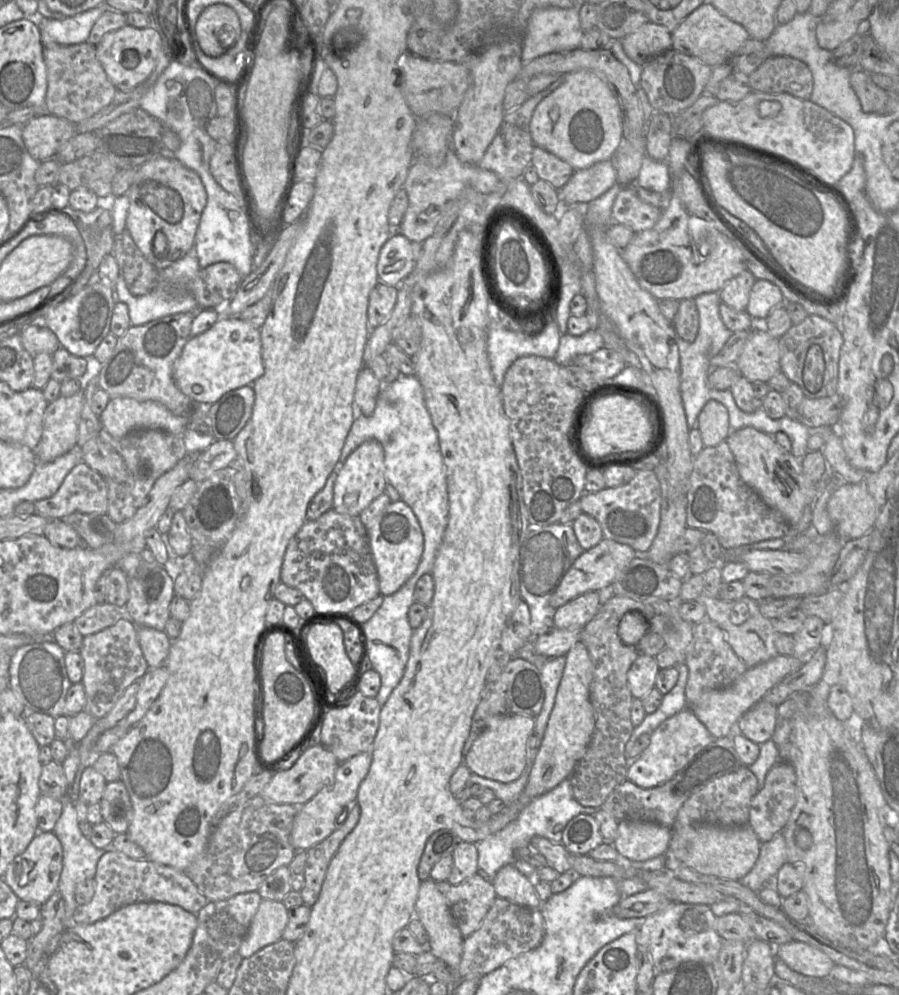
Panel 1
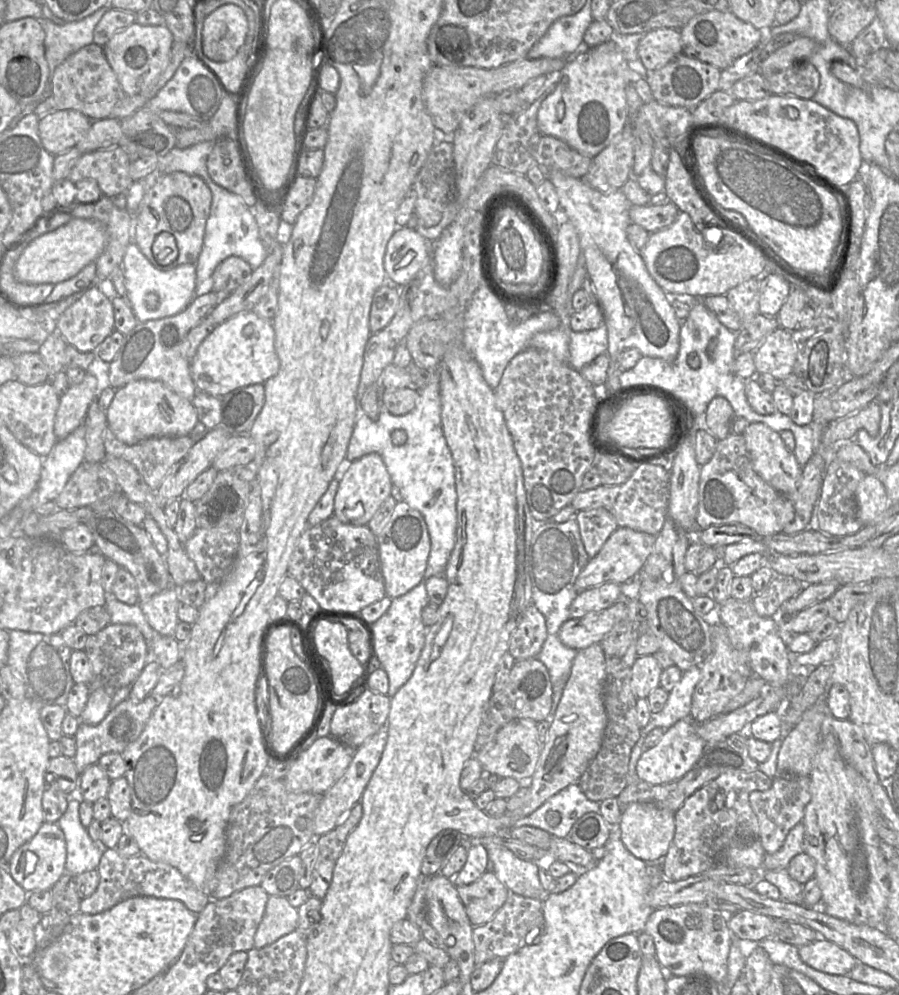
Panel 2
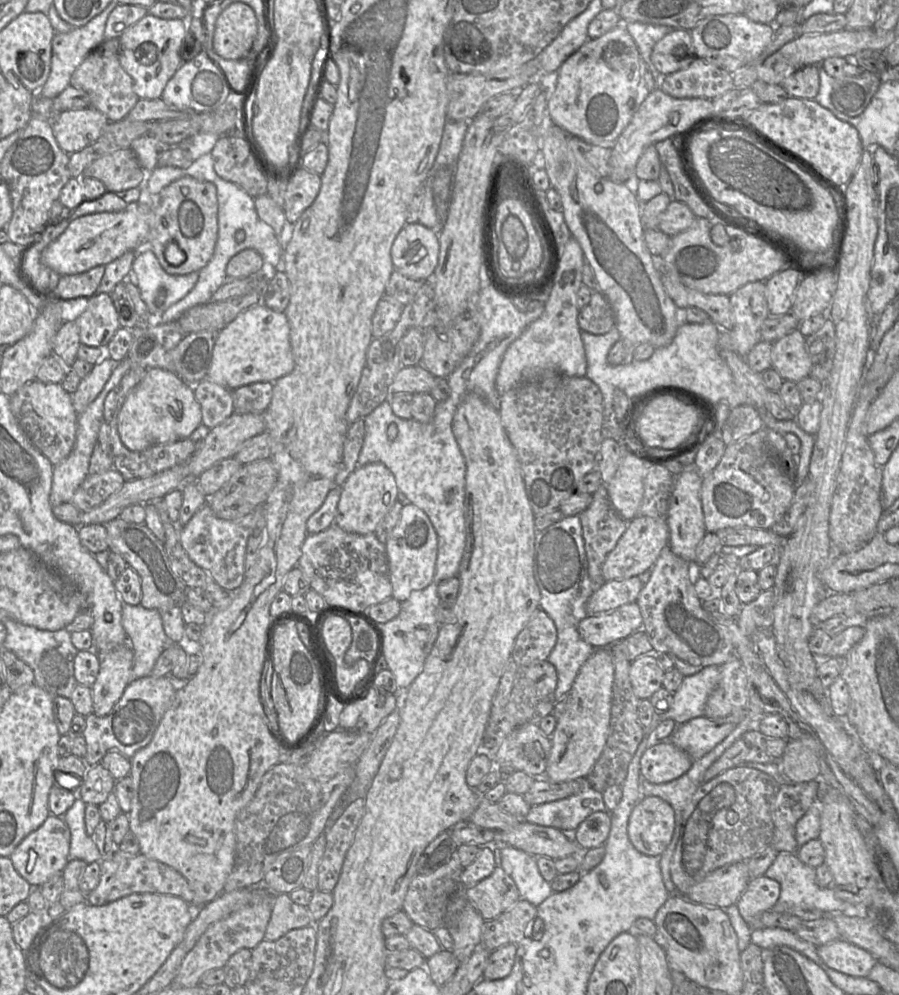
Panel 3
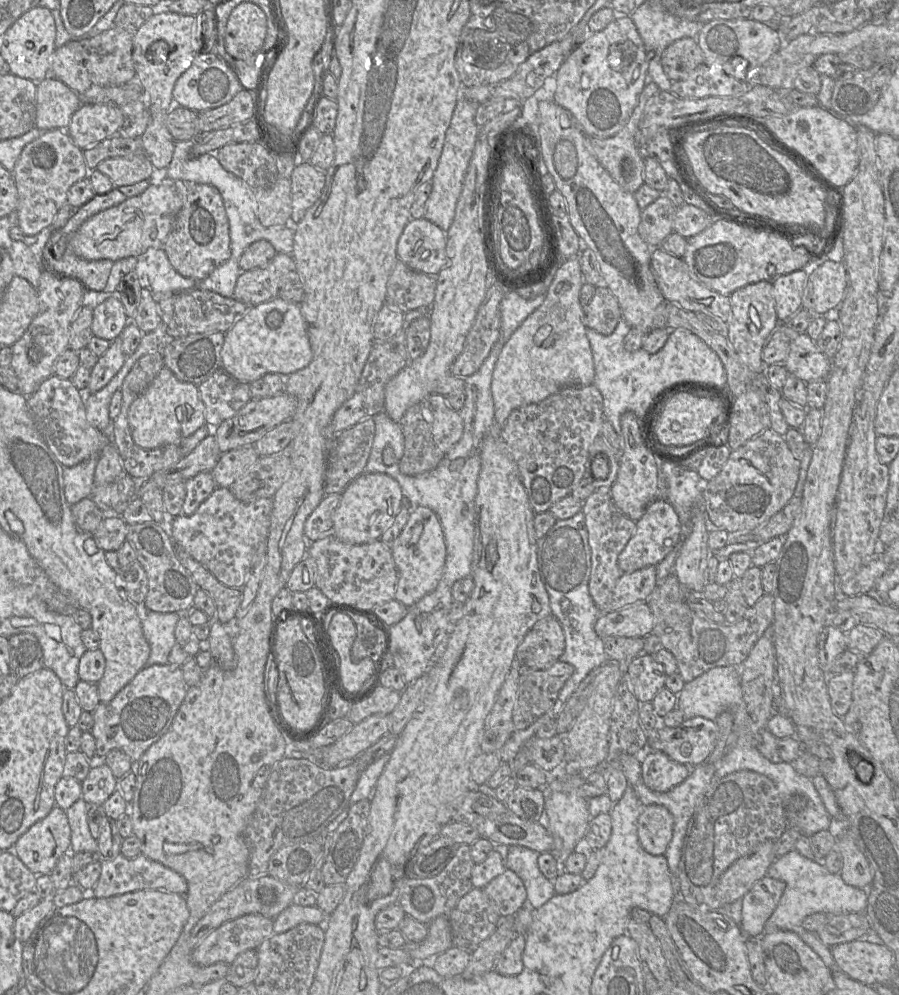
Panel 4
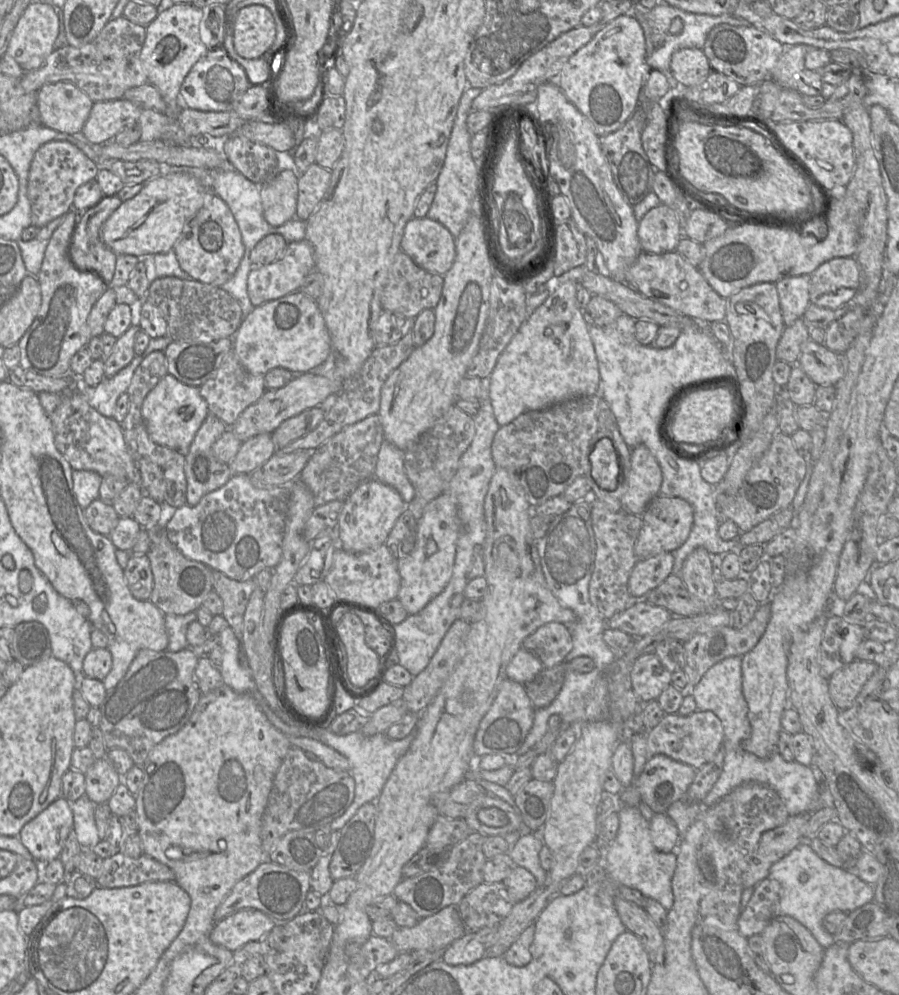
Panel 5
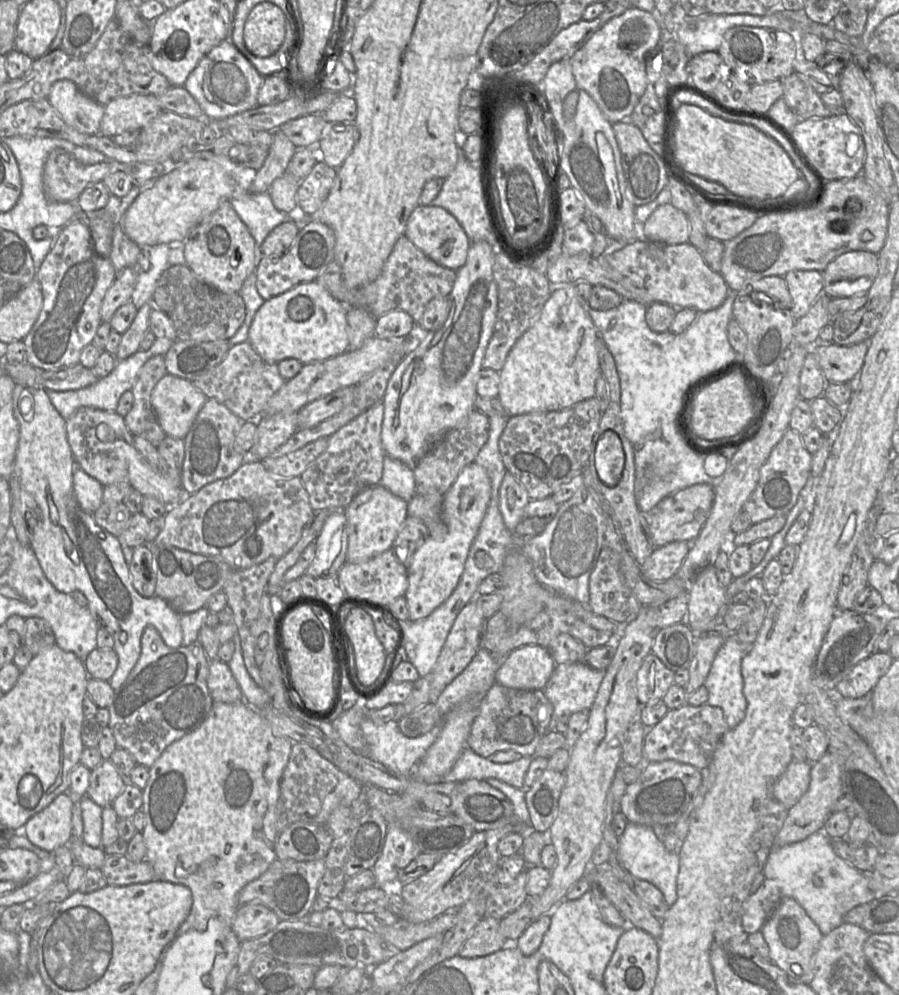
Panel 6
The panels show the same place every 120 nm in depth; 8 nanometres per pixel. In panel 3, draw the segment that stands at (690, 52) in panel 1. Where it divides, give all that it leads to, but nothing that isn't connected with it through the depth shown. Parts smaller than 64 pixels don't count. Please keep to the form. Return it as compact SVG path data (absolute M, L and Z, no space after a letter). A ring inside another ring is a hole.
M744 14L709 16L690 30L696 58L703 59L728 73L734 73L756 60L772 41L773 33L770 25L753 22Z

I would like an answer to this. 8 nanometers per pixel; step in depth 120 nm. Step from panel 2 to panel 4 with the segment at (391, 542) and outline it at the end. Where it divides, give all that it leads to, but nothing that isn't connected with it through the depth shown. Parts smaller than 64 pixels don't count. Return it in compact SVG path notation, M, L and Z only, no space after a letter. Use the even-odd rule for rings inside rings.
M418 506L411 509L408 521L391 548L398 570L395 599L411 607L438 585L445 565L446 545L438 516L430 508Z

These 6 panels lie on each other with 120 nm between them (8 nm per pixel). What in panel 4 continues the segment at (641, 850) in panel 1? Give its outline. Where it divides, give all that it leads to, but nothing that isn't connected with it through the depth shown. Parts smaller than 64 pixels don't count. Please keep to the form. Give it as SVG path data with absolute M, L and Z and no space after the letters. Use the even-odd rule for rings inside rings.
M662 805L643 806L637 829L639 842L647 853L664 855L673 836L673 815Z

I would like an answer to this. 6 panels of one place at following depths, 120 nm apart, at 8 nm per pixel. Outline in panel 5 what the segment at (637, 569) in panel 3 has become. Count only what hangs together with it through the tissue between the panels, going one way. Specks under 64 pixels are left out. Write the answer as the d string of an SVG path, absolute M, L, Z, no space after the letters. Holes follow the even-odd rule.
M657 495L651 500L641 518L641 529L634 545L637 561L678 549L691 532L694 513L692 506L682 498Z

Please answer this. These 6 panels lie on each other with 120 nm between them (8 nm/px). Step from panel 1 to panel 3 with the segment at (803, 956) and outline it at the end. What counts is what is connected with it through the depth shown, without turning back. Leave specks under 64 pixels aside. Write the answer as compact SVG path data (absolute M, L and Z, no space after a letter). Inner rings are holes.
M843 939L817 947L817 953L829 968L854 977L867 978L878 963L868 951Z

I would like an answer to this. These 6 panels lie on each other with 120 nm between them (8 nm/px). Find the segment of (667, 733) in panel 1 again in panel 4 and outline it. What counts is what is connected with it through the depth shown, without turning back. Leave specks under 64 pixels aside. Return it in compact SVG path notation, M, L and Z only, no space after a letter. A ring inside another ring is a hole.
M649 751L641 766L644 783L655 792L671 790L682 783L691 772L691 768L670 759L660 751Z

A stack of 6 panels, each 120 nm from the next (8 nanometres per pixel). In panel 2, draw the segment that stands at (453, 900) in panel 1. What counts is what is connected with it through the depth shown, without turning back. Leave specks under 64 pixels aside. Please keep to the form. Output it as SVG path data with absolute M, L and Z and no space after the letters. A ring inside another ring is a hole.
M493 871L485 872L471 884L457 887L457 892L473 927L491 920L509 895Z

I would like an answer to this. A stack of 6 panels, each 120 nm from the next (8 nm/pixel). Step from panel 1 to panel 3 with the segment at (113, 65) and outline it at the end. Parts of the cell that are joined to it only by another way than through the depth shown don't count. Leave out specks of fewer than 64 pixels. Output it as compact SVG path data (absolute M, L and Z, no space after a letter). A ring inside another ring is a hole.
M150 14L123 31L119 37L118 59L131 77L132 88L139 99L161 98L167 82L181 65L180 48L186 33L185 20L162 19Z

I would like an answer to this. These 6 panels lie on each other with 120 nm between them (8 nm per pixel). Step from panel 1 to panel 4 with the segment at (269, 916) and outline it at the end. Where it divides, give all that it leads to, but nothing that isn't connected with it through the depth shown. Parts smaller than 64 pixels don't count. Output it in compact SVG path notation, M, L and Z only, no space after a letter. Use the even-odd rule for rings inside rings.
M292 903L274 918L273 933L284 933L303 923L324 925L329 915L316 905L301 906Z

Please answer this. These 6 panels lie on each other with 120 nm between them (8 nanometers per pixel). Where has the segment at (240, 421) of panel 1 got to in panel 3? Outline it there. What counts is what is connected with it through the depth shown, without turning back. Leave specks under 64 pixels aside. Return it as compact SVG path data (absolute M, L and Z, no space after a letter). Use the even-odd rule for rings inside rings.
M257 382L232 391L234 413L262 414L268 408L273 395L273 383Z

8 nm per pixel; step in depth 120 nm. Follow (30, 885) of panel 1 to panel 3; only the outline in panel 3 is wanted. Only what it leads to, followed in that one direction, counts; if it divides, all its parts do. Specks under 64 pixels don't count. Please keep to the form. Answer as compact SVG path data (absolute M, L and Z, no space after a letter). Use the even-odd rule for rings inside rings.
M50 814L44 823L27 835L9 856L14 868L32 887L39 887L52 876L62 873L69 861L71 833L62 816Z

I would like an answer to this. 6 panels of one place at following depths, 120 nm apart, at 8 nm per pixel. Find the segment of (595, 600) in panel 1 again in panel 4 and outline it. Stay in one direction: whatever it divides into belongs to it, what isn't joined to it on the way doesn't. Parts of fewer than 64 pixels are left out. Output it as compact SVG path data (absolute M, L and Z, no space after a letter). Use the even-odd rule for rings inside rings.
M650 565L632 573L623 574L616 583L610 601L609 612L631 606L644 600L657 586L656 565Z

